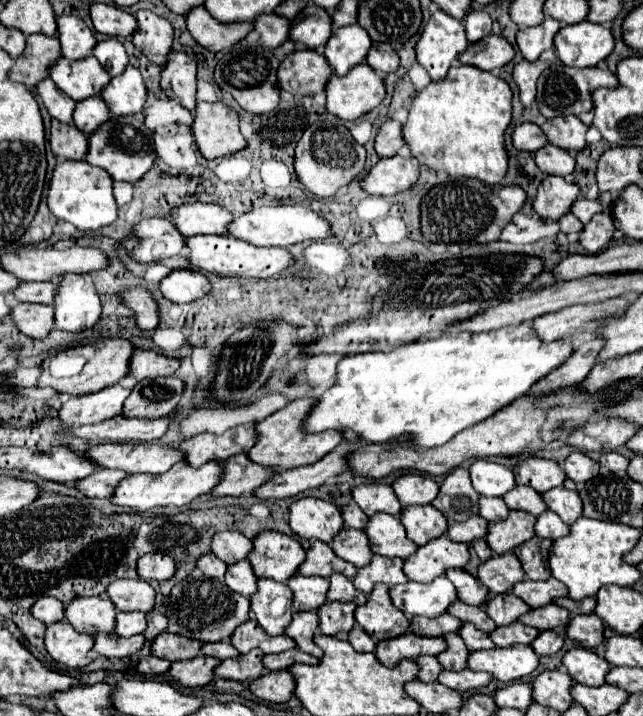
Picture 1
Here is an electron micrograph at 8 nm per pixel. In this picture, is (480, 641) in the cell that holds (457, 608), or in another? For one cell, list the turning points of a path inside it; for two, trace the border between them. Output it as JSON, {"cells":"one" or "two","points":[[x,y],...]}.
{"cells":"two","points":[[463,623],[472,623],[474,624],[474,626],[476,626],[476,628],[479,628],[480,630],[489,633]]}

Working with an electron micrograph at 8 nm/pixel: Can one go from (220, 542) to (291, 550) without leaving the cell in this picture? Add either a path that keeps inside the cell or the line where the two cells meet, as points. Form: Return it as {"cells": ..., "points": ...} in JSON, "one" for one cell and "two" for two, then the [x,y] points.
{"cells":"two","points":[[247,559],[247,555],[252,551],[253,548],[252,539]]}

